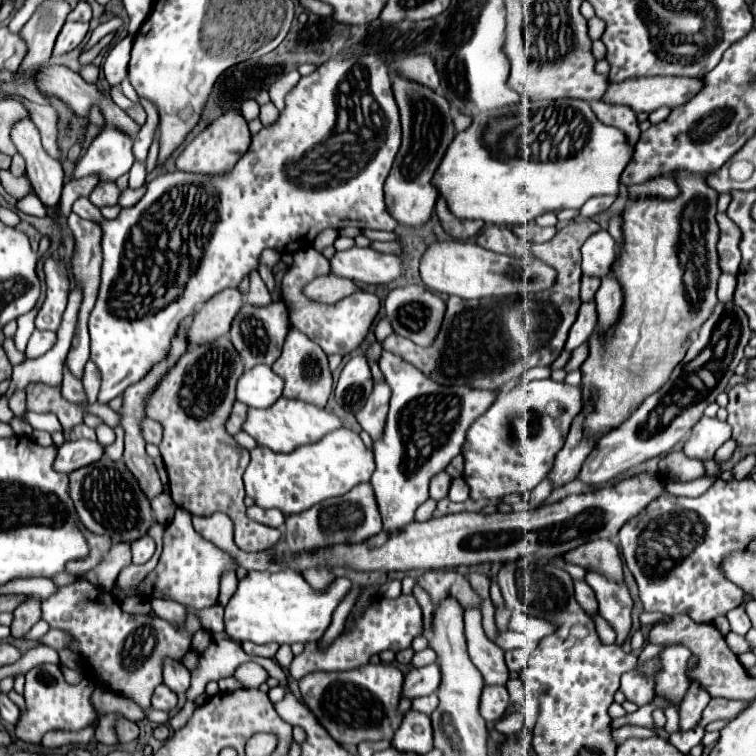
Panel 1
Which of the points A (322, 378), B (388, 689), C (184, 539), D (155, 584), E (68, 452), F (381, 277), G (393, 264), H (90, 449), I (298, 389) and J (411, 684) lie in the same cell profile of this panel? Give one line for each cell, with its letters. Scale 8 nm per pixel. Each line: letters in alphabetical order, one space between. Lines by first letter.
A I
B
C D
E H
F G
J

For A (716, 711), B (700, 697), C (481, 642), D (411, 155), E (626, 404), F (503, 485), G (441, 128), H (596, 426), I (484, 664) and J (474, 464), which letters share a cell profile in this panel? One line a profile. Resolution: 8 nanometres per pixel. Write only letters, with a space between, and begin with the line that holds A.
A
B
C I
D G
E H
F J

